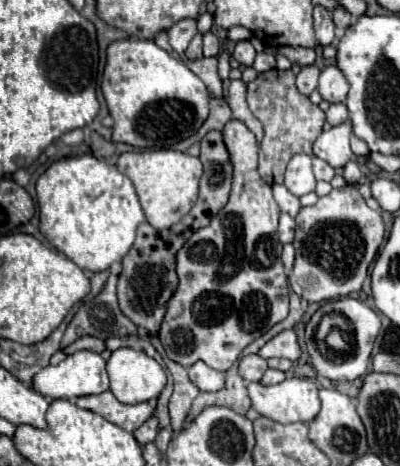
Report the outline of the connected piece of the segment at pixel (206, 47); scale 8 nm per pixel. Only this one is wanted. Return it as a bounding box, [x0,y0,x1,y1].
[203,33,219,57]

